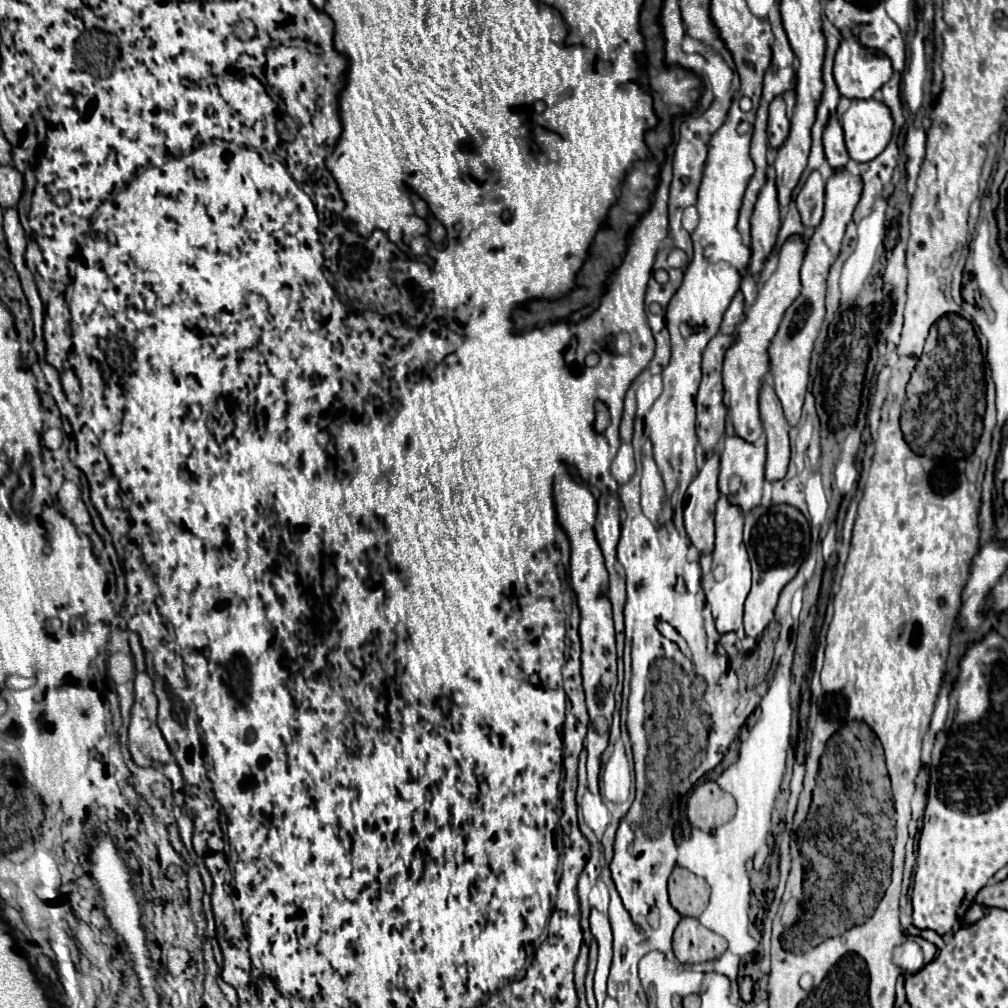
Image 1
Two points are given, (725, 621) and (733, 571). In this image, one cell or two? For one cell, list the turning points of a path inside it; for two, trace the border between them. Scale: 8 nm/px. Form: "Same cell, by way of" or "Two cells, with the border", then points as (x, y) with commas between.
Same cell, by way of (735, 596)

